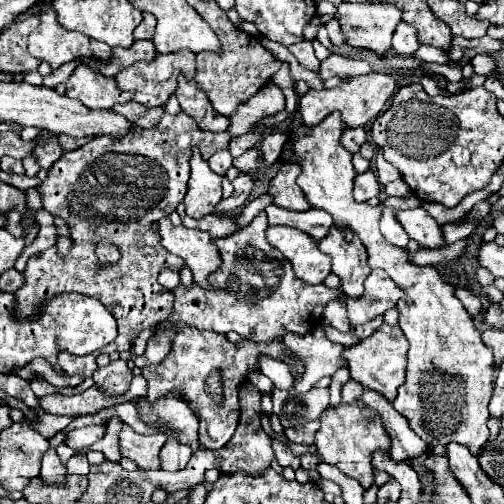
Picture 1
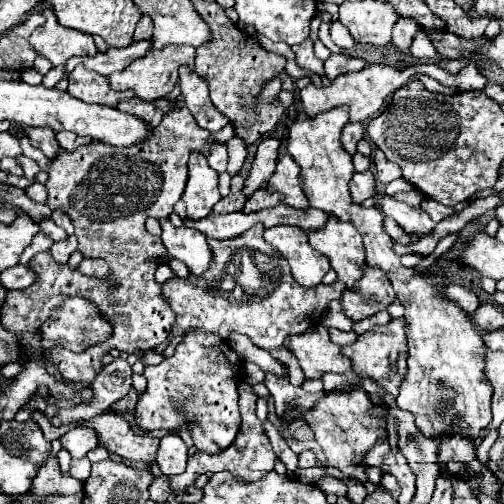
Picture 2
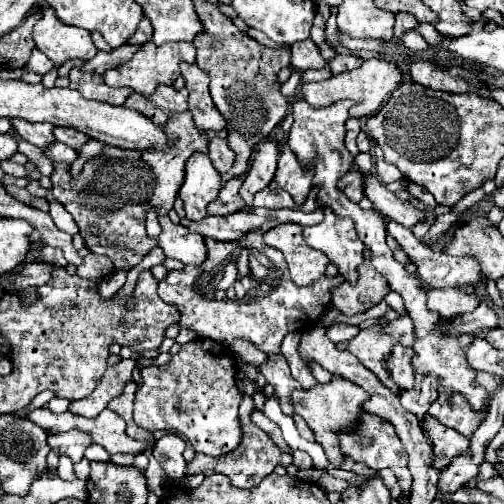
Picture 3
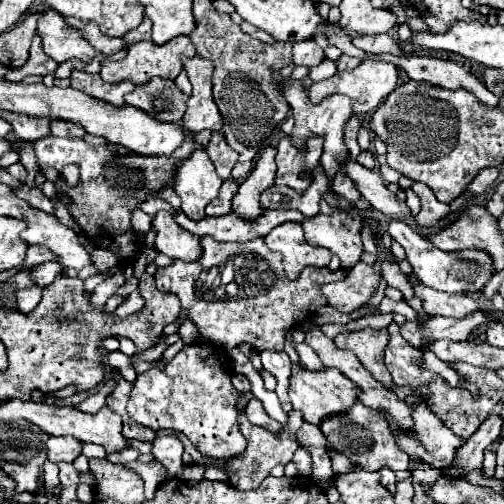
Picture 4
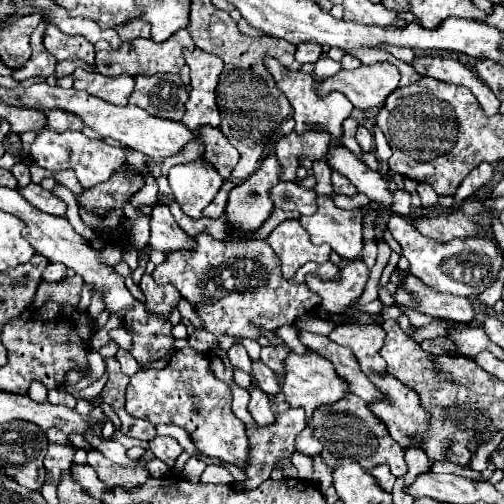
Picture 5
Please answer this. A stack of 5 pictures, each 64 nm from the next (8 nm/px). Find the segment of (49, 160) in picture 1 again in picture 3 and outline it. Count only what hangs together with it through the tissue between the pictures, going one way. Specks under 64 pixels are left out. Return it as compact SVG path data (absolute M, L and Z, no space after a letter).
M10 120L12 122L12 126L14 126L14 132L22 138L22 140L26 140L26 142L30 142L30 144L34 144L34 146L40 146L40 148L44 148L44 144L50 144L52 140L54 140L54 134L52 134L52 124L46 124L46 122L42 122L42 124L32 124L32 122L28 122L28 120Z

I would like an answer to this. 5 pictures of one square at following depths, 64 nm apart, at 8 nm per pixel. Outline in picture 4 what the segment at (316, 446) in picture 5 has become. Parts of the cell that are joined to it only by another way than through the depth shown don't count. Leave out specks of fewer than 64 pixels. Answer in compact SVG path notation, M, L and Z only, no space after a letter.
M306 422L306 424L300 428L300 442L308 444L308 446L326 448L326 438L322 436L320 428L318 428L316 424L310 424L310 422Z

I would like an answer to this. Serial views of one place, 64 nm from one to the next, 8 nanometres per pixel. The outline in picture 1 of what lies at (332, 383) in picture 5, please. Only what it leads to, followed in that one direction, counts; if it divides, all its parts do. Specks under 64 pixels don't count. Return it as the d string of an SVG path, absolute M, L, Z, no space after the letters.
M356 398L350 404L340 402L338 406L328 406L320 418L320 430L316 432L316 446L318 452L322 454L322 458L328 464L334 464L340 468L340 472L344 472L350 478L356 478L364 488L370 488L370 484L374 482L372 476L372 464L370 464L370 456L376 450L386 450L390 448L390 436L384 430L380 416L376 410L360 406L360 398Z

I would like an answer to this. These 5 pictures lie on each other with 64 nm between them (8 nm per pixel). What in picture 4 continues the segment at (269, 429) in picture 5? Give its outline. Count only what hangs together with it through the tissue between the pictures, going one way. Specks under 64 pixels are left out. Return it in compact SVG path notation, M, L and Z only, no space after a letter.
M292 410L288 414L288 422L285 426L282 426L282 430L278 434L270 432L270 430L264 430L260 426L254 426L248 422L248 418L242 414L238 418L238 422L242 424L242 434L248 442L248 448L244 450L244 456L238 456L236 460L228 460L228 476L230 476L230 484L234 488L240 488L240 490L254 490L260 486L260 482L270 474L270 470L276 466L276 464L286 464L292 460L292 454L296 452L298 444L294 442L296 438L296 432L298 428L304 424L304 418L300 411Z

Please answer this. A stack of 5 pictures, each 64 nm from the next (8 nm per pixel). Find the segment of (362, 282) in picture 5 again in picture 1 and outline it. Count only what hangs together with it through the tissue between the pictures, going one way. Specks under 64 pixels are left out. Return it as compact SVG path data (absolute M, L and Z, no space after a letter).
M374 268L364 282L364 294L360 298L346 298L348 318L352 324L364 324L384 314L388 308L394 308L400 296L402 290L390 280L390 276L384 270Z

